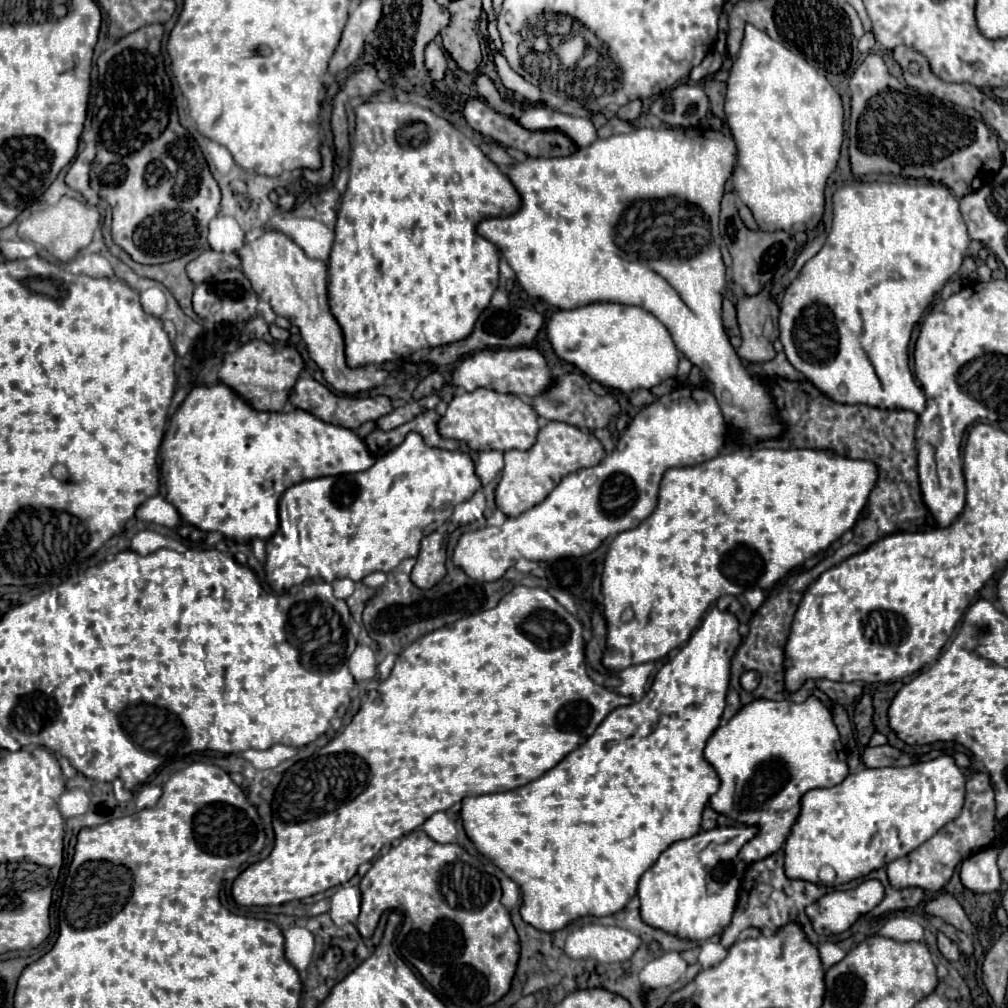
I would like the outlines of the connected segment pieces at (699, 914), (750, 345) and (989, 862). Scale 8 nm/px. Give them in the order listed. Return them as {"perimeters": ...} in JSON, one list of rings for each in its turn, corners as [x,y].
{"perimeters":[[[[733,826],[673,842],[639,880],[637,896],[643,922],[683,940],[707,940],[721,934],[733,918],[737,890],[747,868],[737,854],[755,834],[753,826]]],[[[771,282],[755,296],[747,296],[737,304],[737,318],[743,344],[737,350],[743,362],[763,364],[775,358],[773,338],[777,338],[779,308],[769,296]]],[[[989,846],[983,848],[961,862],[961,882],[965,888],[983,894],[983,892],[997,892],[1001,886],[1001,876],[997,868],[997,852],[1003,846]]]]}

